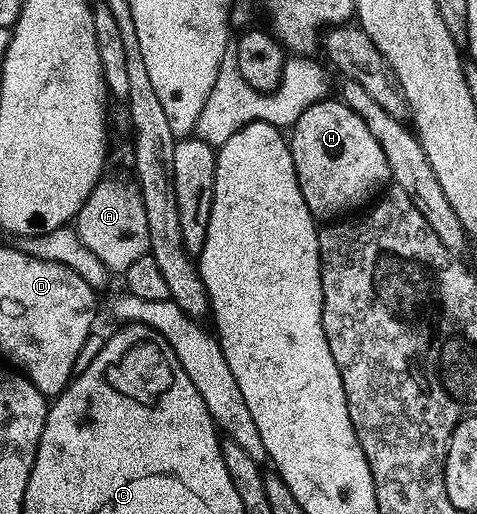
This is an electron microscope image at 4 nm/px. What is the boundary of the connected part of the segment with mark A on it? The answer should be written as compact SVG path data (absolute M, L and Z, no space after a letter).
M107 181L97 183L96 188L92 190L91 195L88 196L84 206L80 208L80 212L75 217L74 232L84 243L86 249L98 261L104 263L112 273L116 271L124 273L128 266L145 258L150 251L150 229L146 225L146 209L139 190L135 186L123 187L120 183L107 183Z

